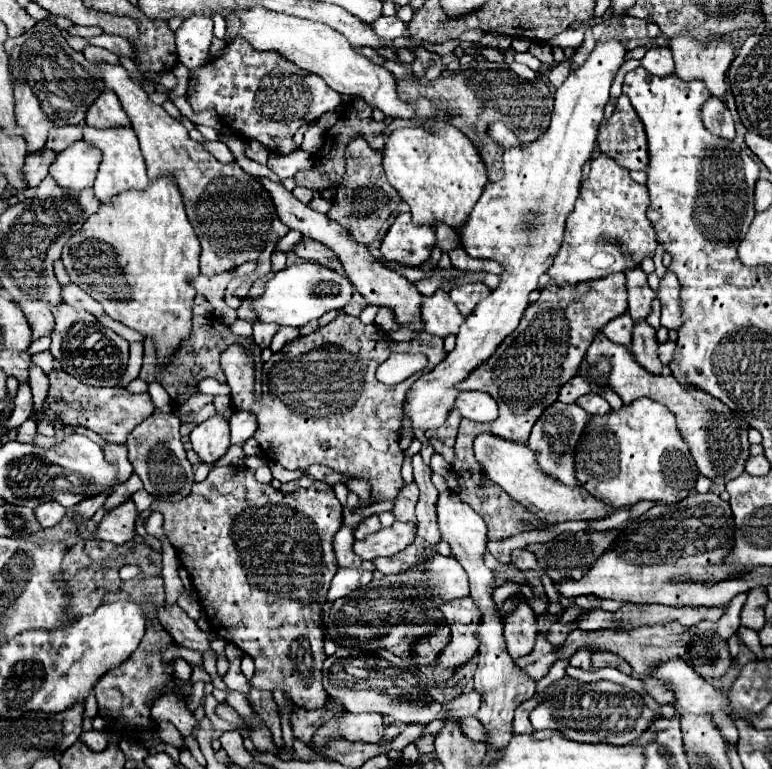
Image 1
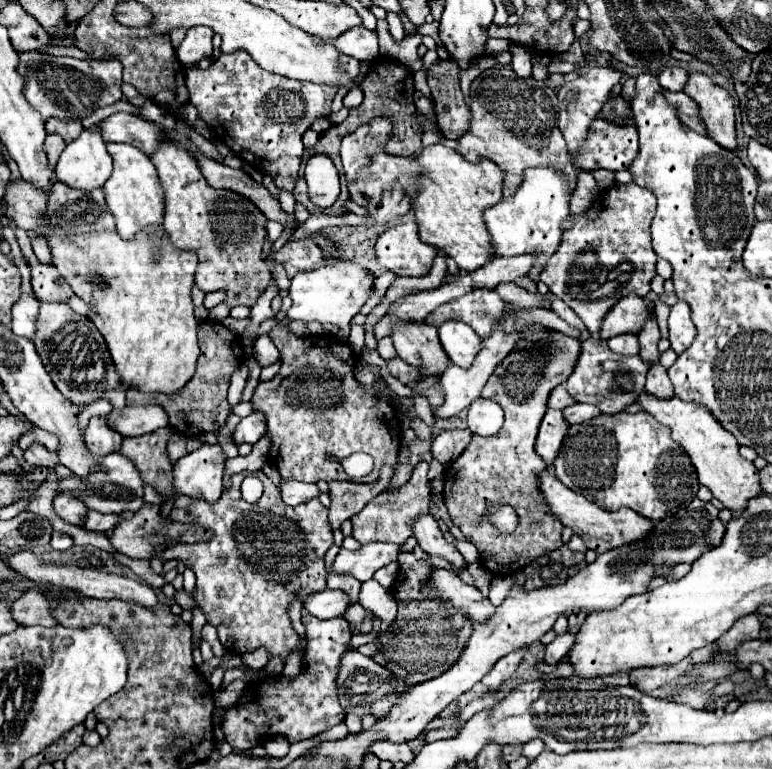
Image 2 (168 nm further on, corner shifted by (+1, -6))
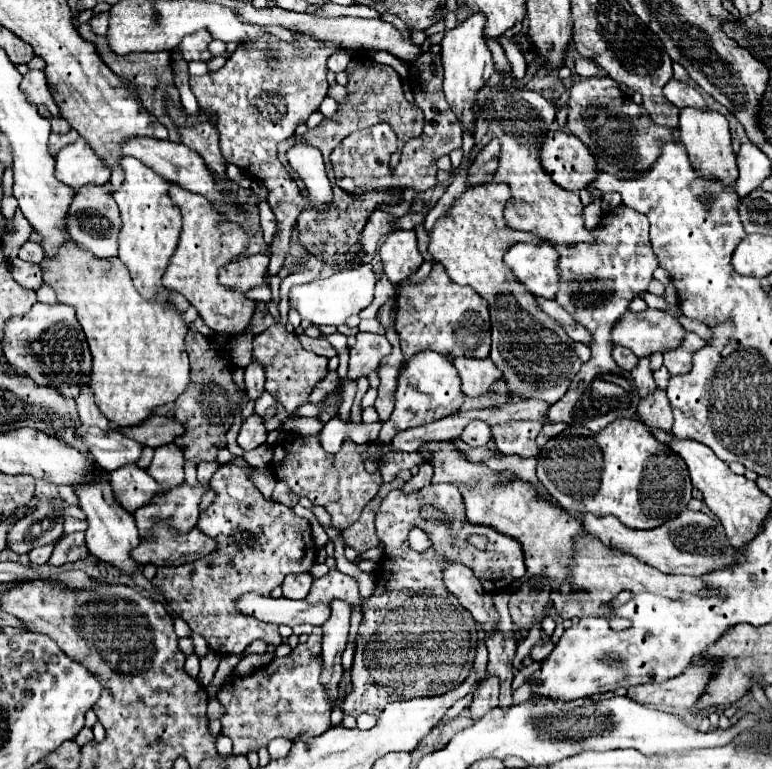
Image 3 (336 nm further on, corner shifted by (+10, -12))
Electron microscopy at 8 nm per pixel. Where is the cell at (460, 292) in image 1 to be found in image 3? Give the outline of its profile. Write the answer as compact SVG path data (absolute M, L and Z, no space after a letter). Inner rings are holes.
M434 263L426 281L418 285L410 285L408 281L402 281L398 293L396 331L400 335L400 347L404 357L410 357L422 349L432 349L436 353L452 355L452 357L468 355L468 357L484 359L490 353L488 301L480 297L474 289L450 281L442 265Z

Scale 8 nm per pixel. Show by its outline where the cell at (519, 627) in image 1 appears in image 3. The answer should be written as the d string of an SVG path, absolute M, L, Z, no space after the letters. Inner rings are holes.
M486 677L478 689L472 695L472 719L480 719L488 709L498 705L498 689L500 689L500 679L498 677Z

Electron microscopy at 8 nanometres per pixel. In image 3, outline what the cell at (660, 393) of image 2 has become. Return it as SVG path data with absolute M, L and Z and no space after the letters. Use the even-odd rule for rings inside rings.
M656 387L648 397L644 397L638 405L638 415L648 427L660 427L664 431L672 429L672 409L666 397L666 391Z

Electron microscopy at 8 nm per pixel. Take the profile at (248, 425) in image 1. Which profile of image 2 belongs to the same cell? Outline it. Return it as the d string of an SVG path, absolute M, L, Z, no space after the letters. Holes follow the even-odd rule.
M253 411L249 417L241 419L235 433L233 433L235 443L237 445L241 445L241 443L249 443L249 445L257 443L267 431L267 421L263 421L263 419L265 419L265 415L261 411Z

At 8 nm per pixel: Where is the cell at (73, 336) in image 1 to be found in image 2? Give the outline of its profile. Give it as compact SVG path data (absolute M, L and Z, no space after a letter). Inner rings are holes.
M41 303L37 315L37 331L31 337L35 349L53 379L53 385L75 405L91 403L105 391L119 387L119 375L107 351L103 335L91 319L75 313L67 303Z

